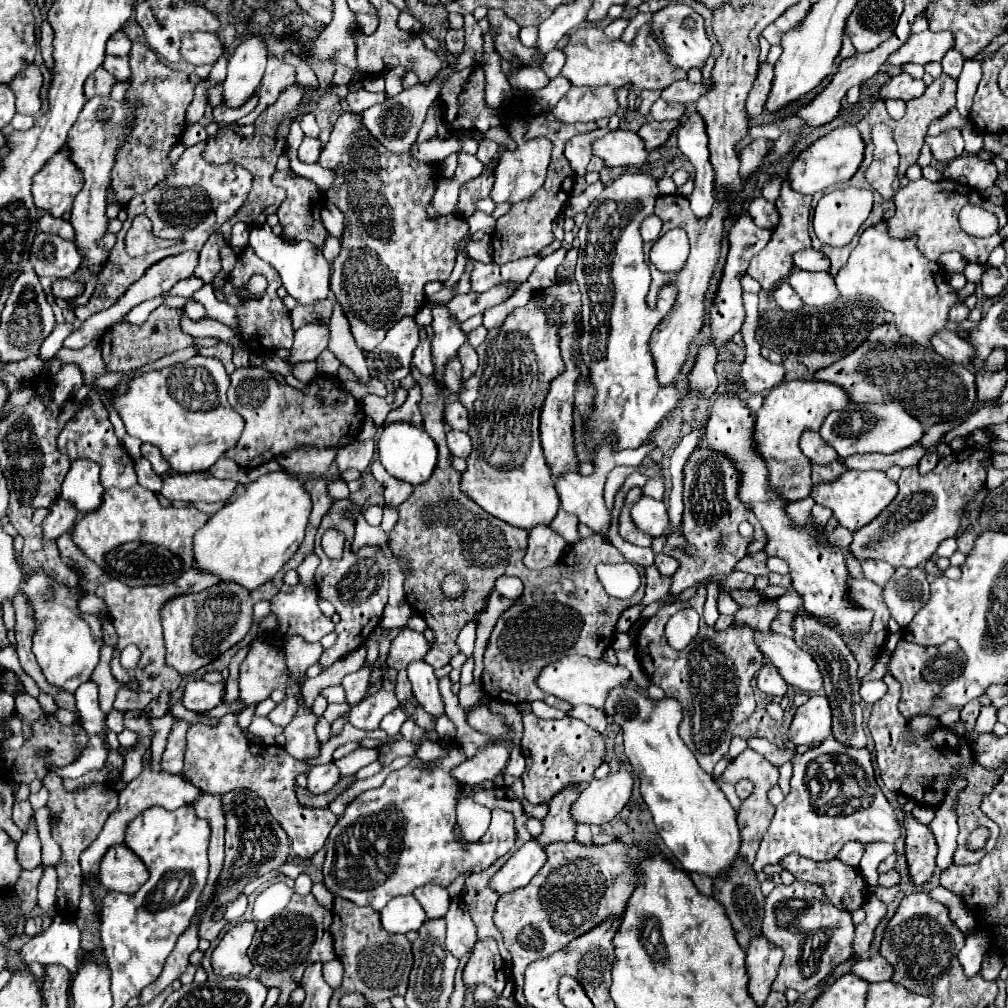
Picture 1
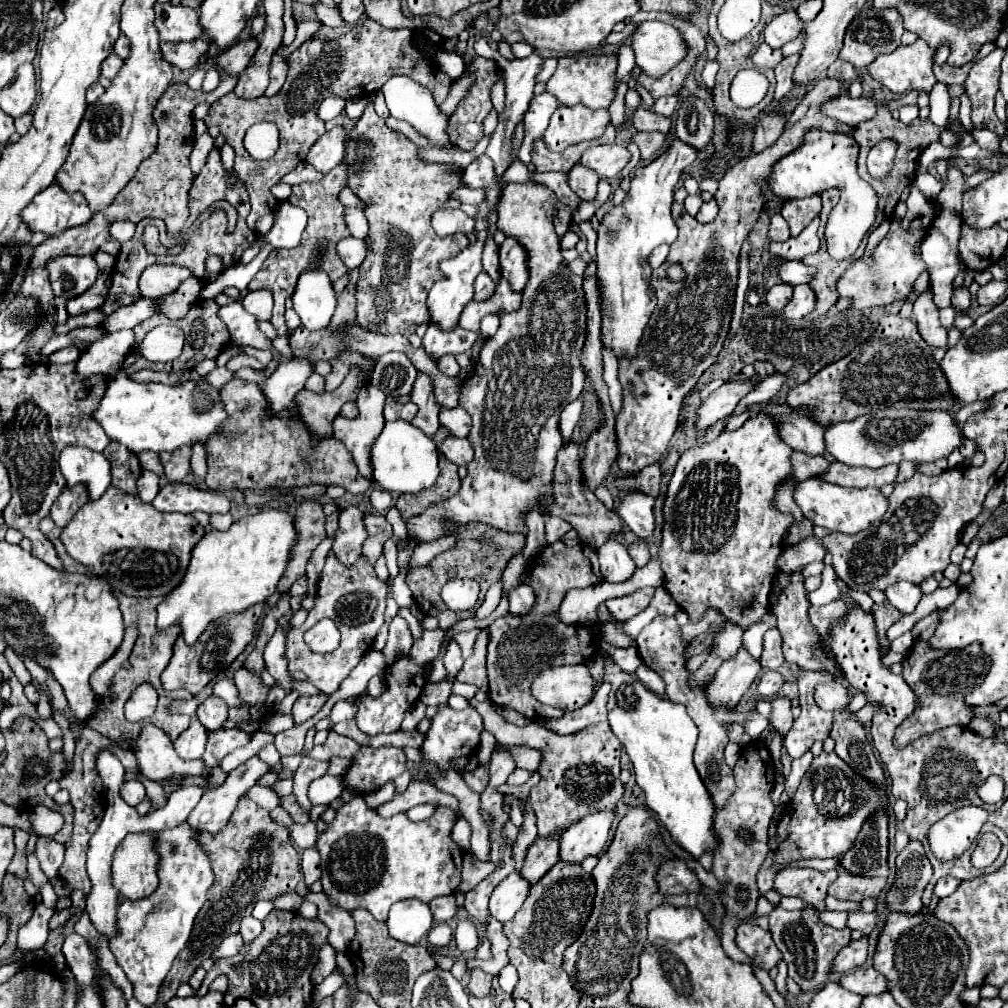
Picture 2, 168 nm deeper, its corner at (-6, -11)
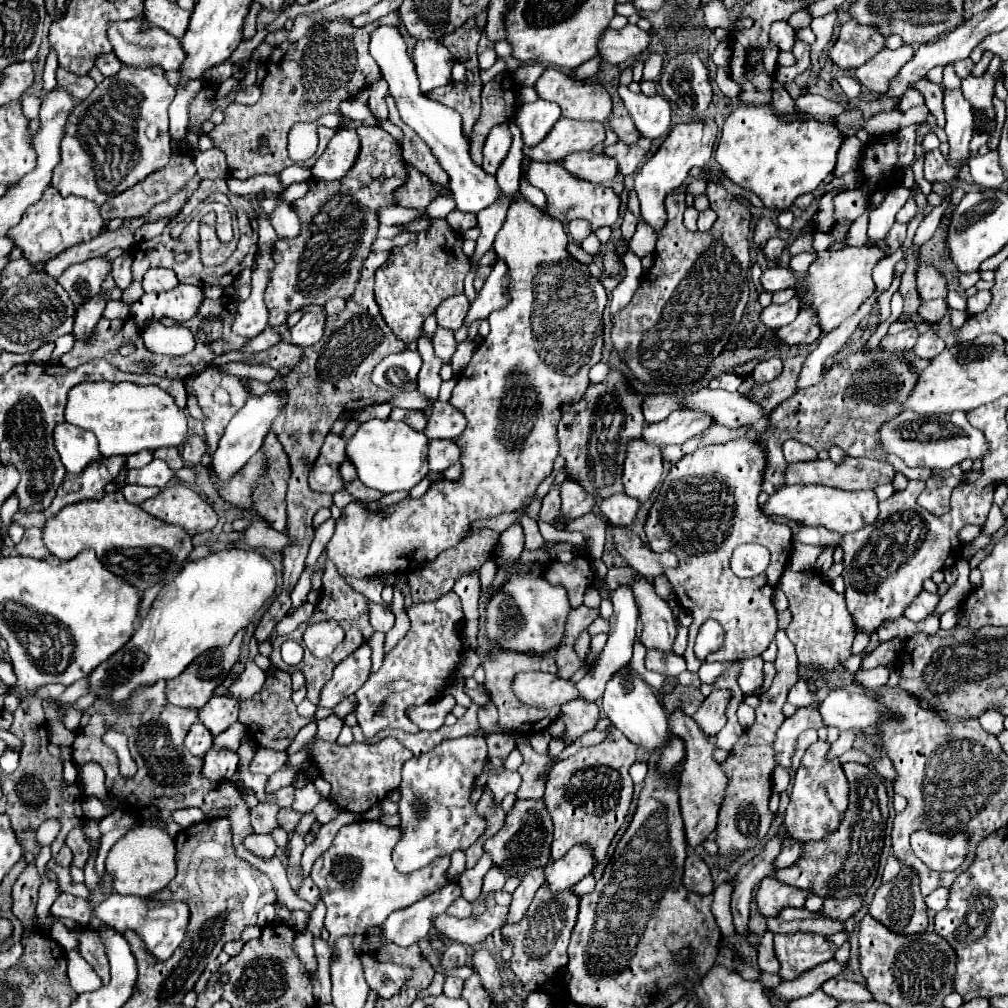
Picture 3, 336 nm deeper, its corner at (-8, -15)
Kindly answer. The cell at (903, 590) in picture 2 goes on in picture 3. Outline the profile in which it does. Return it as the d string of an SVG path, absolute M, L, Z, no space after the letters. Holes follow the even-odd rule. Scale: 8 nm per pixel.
M922 591L922 593L918 593L914 597L914 601L910 603L910 607L906 607L904 617L908 617L910 621L922 621L922 619L926 619L934 611L934 607L936 607L938 601L940 601L938 593L934 595L934 593Z

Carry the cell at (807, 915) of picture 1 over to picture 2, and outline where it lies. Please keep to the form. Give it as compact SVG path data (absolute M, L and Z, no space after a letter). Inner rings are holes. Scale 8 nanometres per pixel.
M776 907L770 913L770 933L776 947L782 951L784 961L788 963L788 975L800 985L802 991L810 991L824 983L832 973L832 959L842 947L850 943L850 929L832 929L824 925L814 909L784 911Z

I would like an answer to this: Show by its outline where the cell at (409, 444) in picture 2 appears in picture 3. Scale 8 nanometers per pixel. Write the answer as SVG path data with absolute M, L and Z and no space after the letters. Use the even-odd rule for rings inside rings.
M370 419L360 425L360 429L354 433L354 437L348 441L346 455L354 463L358 471L358 479L380 493L394 493L394 491L410 491L416 483L420 483L428 475L428 463L426 463L426 451L428 437L424 433L414 431L406 423L396 421L382 421L382 419Z

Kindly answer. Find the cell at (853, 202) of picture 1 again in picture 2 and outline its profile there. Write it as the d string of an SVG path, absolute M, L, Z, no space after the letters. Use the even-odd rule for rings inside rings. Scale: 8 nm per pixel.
M808 129L804 133L804 141L798 149L784 155L780 163L774 165L768 177L768 189L782 197L782 199L804 199L810 195L820 195L830 187L840 189L840 203L832 209L828 225L826 225L826 239L828 239L828 253L836 259L848 259L858 249L862 237L874 223L874 215L878 209L878 199L874 189L867 182L862 181L856 173L856 159L859 146L852 135L822 131L822 129Z

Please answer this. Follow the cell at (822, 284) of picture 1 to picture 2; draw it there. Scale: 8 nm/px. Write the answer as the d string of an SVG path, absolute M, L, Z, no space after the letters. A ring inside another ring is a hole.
M796 285L794 295L784 307L784 315L788 319L802 319L814 309L814 291L808 285Z

